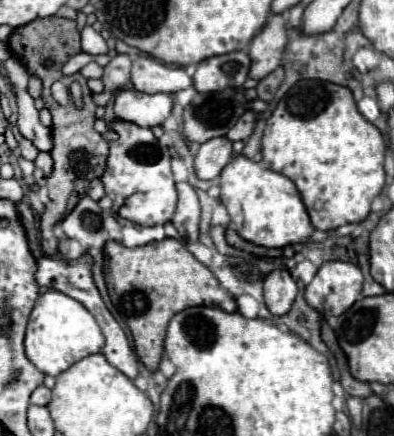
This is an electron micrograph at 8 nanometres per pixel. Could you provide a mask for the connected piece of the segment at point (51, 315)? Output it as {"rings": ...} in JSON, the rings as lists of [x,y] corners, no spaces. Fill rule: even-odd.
{"rings":[[[46,291],[36,299],[24,343],[26,357],[36,365],[36,369],[44,375],[58,377],[62,371],[66,371],[86,355],[100,353],[104,347],[104,335],[96,319],[86,311],[86,307],[82,307],[82,303],[70,299],[60,291]]]}

